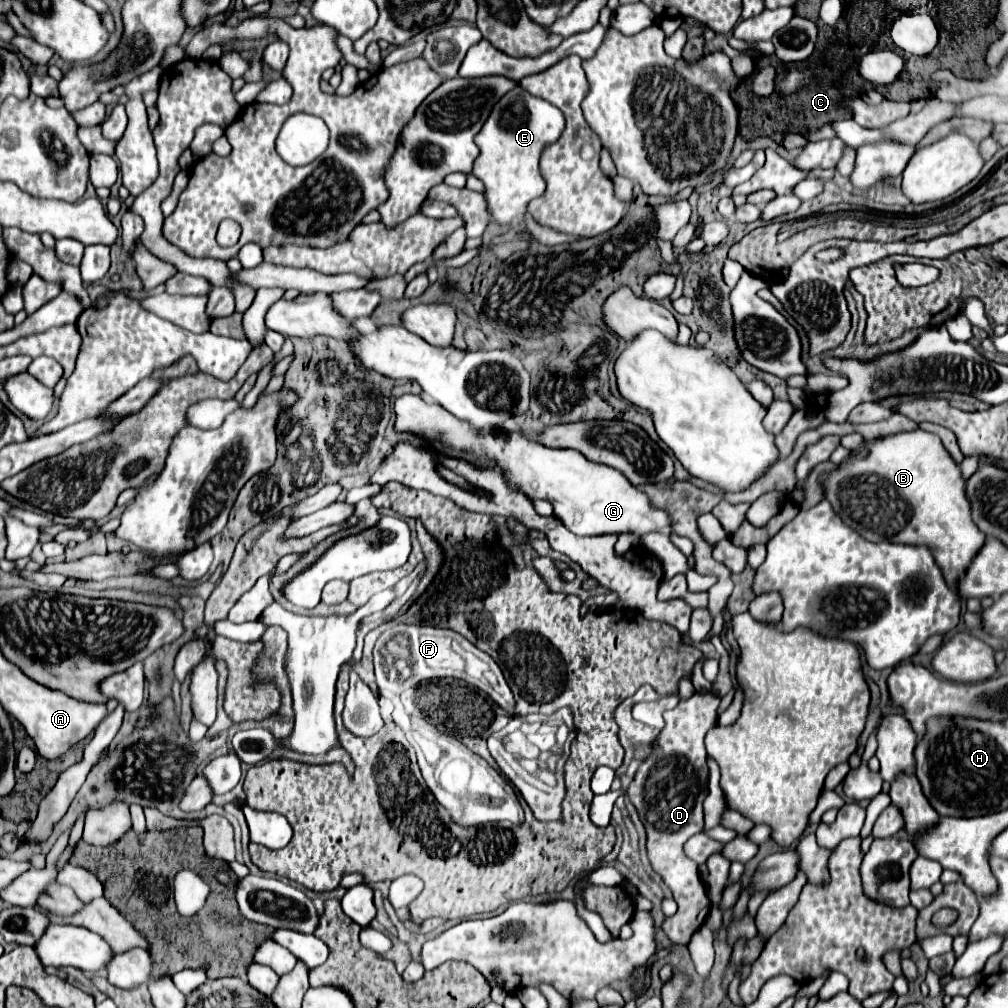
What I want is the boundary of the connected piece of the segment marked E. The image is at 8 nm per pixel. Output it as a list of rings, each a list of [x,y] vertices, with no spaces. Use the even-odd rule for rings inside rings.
[[[520,85],[494,105],[488,121],[474,137],[480,147],[480,157],[476,159],[472,175],[484,183],[488,213],[500,227],[510,227],[514,221],[522,221],[528,211],[528,203],[544,195],[546,183],[540,175],[540,157],[542,151],[562,135],[562,131],[564,117],[560,109],[544,99],[530,97],[528,91],[520,89]]]

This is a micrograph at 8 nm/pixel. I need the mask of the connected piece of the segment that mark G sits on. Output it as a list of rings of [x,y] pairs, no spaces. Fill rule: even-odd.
[[[402,395],[394,403],[396,431],[412,431],[426,439],[426,443],[440,447],[448,455],[460,455],[462,451],[474,451],[486,455],[504,469],[510,485],[528,493],[534,499],[546,499],[554,505],[554,515],[564,527],[576,535],[606,535],[606,533],[634,533],[644,537],[648,533],[664,533],[672,527],[672,519],[664,509],[650,503],[644,491],[638,491],[620,471],[588,461],[582,453],[572,449],[548,449],[540,447],[534,439],[518,433],[484,433],[472,431],[466,421],[448,415],[438,405],[428,405],[422,397]]]

